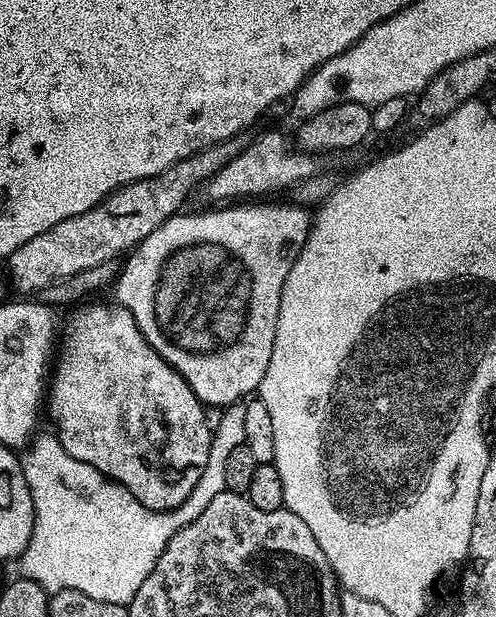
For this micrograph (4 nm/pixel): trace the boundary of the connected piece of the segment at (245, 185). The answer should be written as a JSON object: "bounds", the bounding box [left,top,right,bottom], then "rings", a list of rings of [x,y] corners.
{"bounds":[204,133,319,203],"rings":[[[262,133],[251,145],[247,144],[241,153],[237,153],[231,161],[210,180],[205,182],[204,190],[214,203],[230,203],[235,199],[260,199],[264,193],[274,193],[277,189],[293,190],[295,185],[315,176],[319,172],[319,158],[313,153],[296,147],[282,133]]]}

